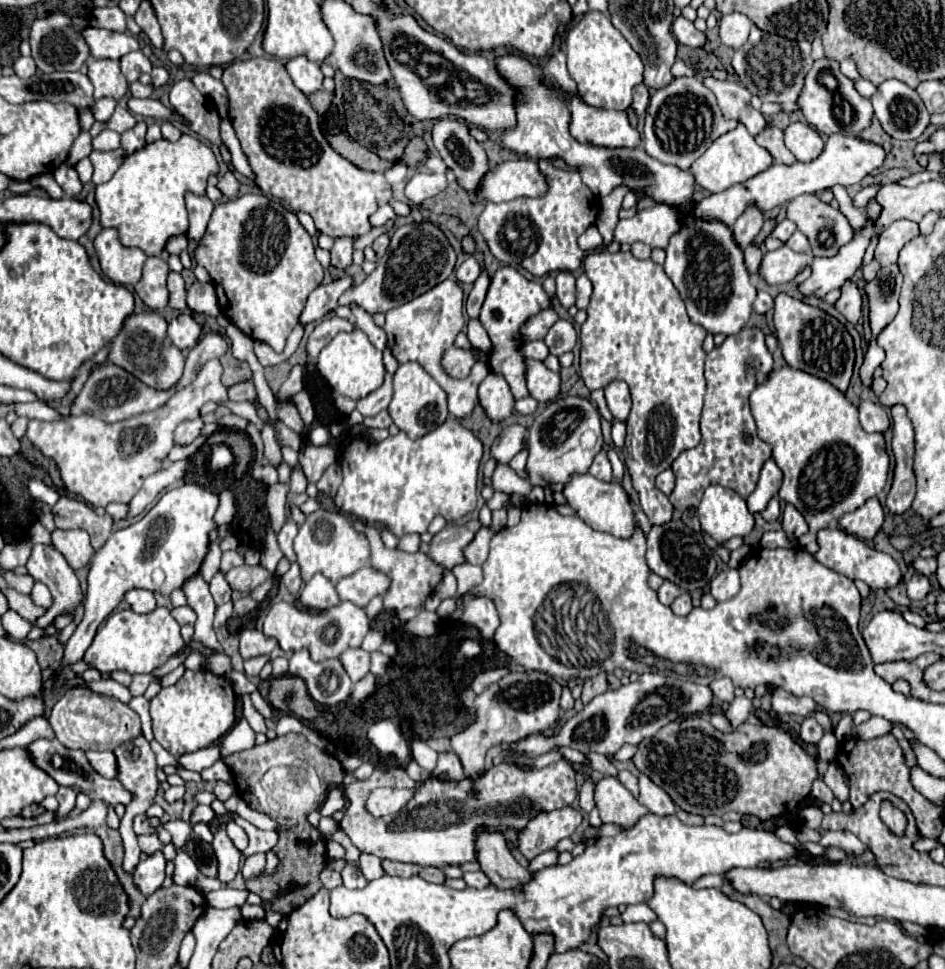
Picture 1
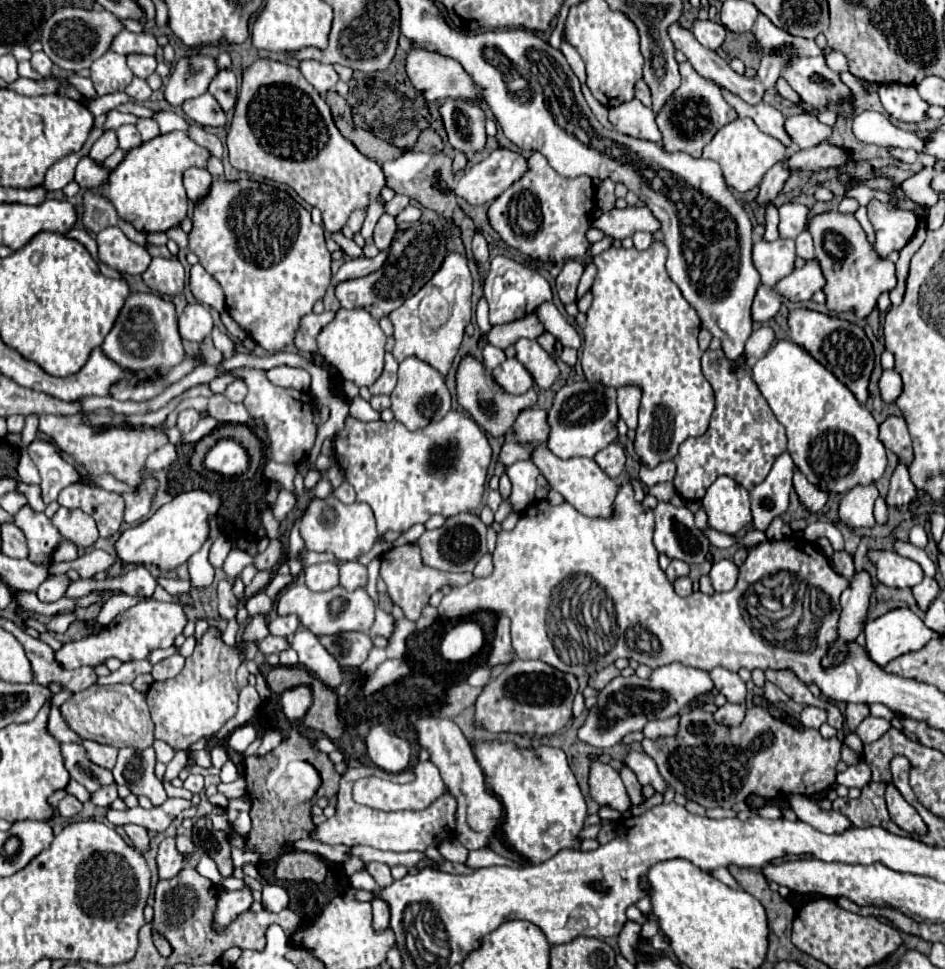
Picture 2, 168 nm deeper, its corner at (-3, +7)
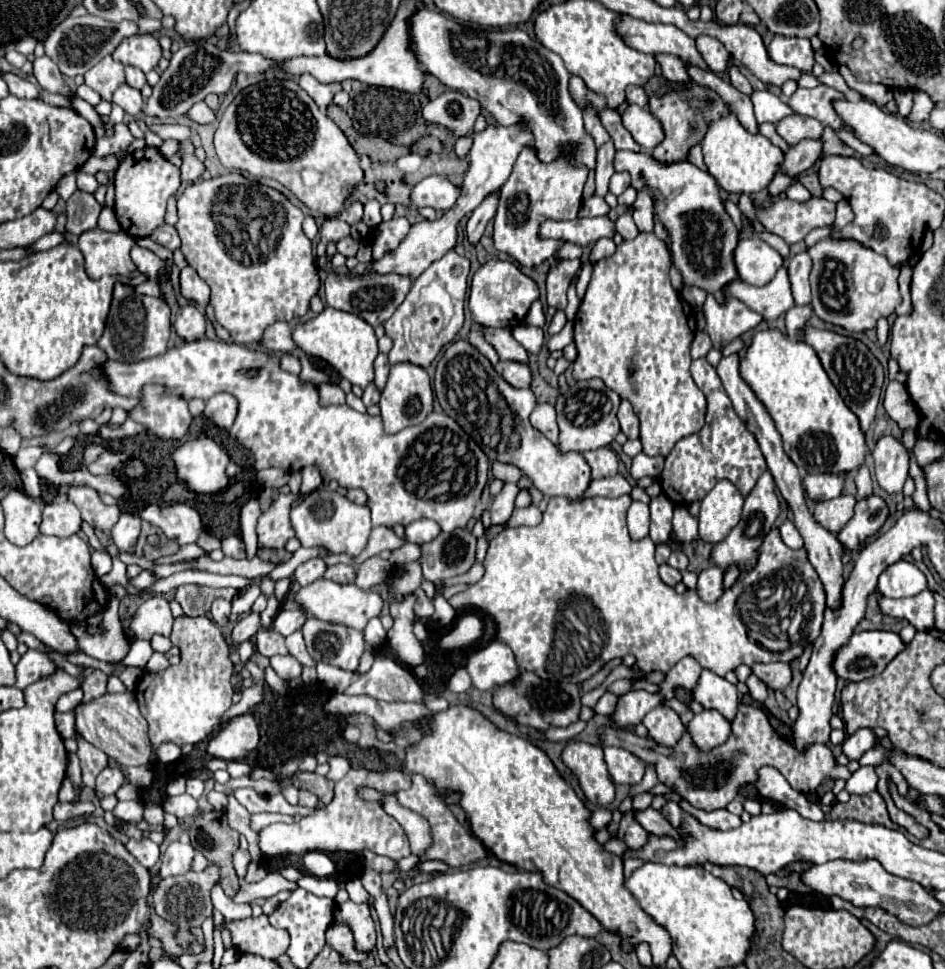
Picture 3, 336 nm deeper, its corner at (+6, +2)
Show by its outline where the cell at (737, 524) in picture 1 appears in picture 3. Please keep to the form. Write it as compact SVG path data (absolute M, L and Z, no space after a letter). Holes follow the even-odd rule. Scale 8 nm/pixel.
M720 480L700 504L700 538L716 544L740 522L744 496L730 480Z

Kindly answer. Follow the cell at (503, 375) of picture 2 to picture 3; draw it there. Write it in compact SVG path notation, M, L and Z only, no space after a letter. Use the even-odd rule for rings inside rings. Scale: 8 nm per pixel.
M500 360L494 368L514 388L528 388L532 382L532 370L528 364L512 362L512 360Z

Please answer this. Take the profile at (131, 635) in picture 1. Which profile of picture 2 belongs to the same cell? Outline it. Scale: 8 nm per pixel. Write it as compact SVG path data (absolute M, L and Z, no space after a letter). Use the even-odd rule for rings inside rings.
M141 601L127 611L119 613L109 625L105 625L101 631L73 643L65 643L61 651L55 653L57 661L63 663L67 669L77 669L81 665L95 667L99 663L105 663L111 657L117 657L119 661L133 661L133 659L147 659L151 651L155 649L167 649L173 645L175 637L185 629L187 615L181 605L177 603L163 603L163 601Z

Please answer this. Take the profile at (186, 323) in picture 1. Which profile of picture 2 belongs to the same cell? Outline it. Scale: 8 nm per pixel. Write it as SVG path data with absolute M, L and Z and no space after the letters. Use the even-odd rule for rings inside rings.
M187 305L185 311L179 317L179 333L187 341L203 341L207 335L211 335L213 329L213 319L209 311L201 305Z

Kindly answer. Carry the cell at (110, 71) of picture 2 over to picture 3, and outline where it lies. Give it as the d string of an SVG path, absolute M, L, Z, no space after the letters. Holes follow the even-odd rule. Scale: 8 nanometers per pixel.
M106 56L92 66L84 78L92 90L96 90L104 100L112 102L114 90L124 84L124 64L116 62L112 56Z

